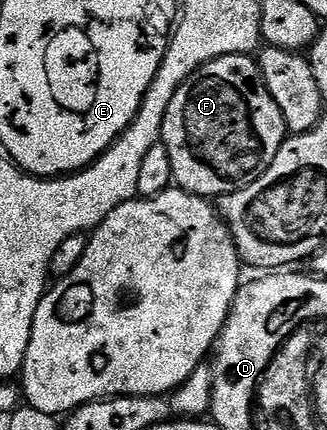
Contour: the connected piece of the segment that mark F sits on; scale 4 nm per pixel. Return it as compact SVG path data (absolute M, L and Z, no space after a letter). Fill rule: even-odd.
M227 55L202 65L174 93L162 125L162 142L170 153L170 169L175 186L189 195L219 197L250 186L278 157L286 128L282 109L270 97L260 64L252 55Z

